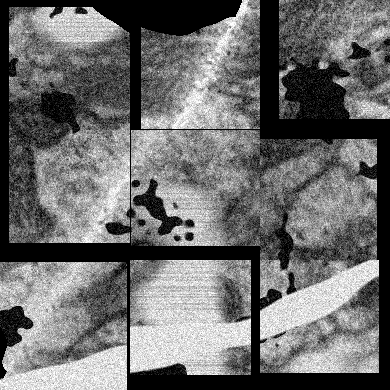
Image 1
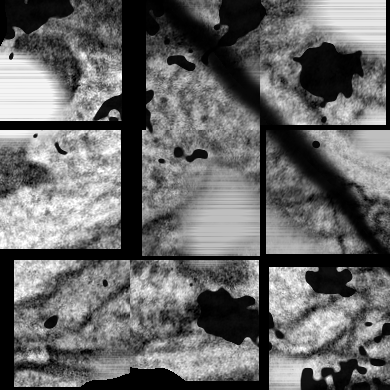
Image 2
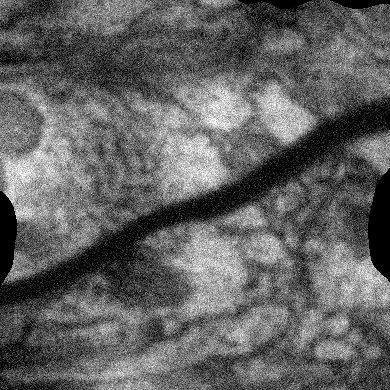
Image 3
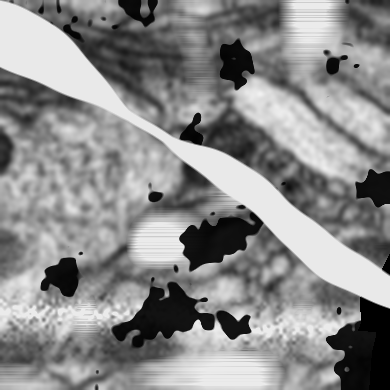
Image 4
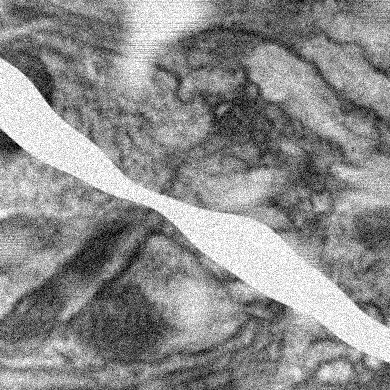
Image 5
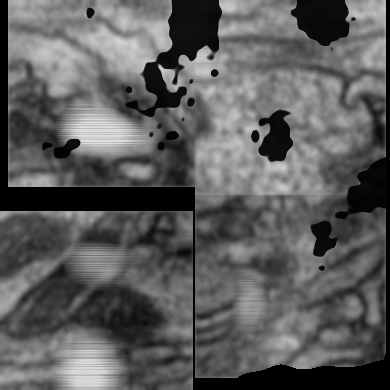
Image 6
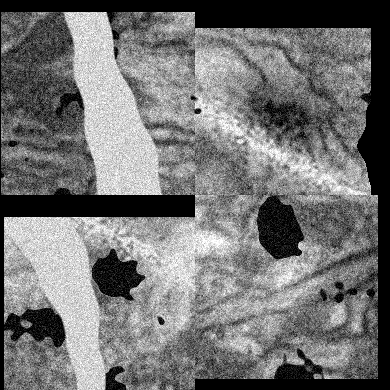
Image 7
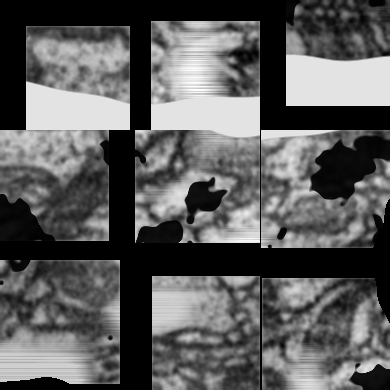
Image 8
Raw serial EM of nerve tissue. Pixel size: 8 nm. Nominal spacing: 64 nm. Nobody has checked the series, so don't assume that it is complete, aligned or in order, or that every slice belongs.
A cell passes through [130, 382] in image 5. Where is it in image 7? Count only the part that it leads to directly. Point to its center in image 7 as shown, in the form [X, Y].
[162, 134]

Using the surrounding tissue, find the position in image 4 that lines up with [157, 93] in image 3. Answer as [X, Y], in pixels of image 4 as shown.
[138, 96]

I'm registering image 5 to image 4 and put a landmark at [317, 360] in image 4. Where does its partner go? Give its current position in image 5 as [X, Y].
[320, 334]

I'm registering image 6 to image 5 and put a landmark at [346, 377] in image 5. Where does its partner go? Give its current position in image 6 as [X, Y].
[347, 339]

